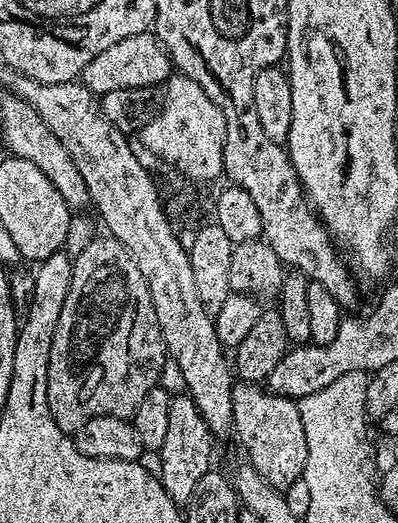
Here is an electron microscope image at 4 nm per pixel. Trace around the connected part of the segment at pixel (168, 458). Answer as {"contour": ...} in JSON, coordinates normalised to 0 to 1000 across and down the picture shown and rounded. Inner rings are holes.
{"contour":[[[470,757],[435,759],[427,772],[427,795],[420,797],[417,841],[407,841],[407,857],[397,864],[402,899],[397,912],[417,941],[447,964],[467,964],[477,948],[487,948],[487,931],[500,914],[518,910],[518,902],[535,889],[533,845],[538,834],[523,822],[518,803],[497,788],[487,765]]]}

